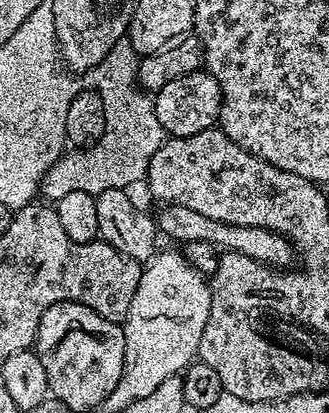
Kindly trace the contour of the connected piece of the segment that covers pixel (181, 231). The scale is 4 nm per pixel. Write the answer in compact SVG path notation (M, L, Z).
M167 203L162 213L157 213L156 223L158 231L163 237L170 240L179 240L179 245L185 246L188 242L208 242L219 250L227 250L244 254L256 262L266 264L270 268L286 270L295 263L296 249L287 237L281 232L273 232L267 228L256 226L240 226L239 224L225 224L216 222L216 218L204 218L204 214L196 214L196 210L188 210L186 206Z

